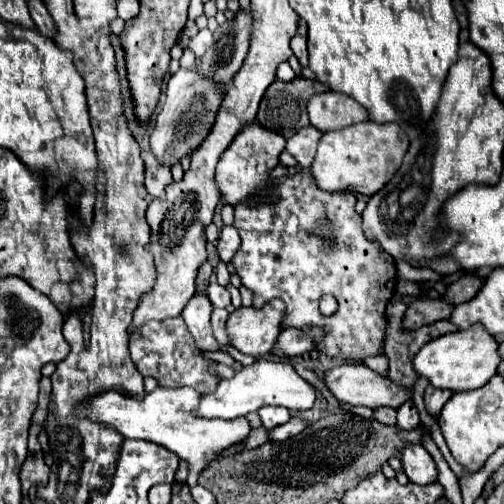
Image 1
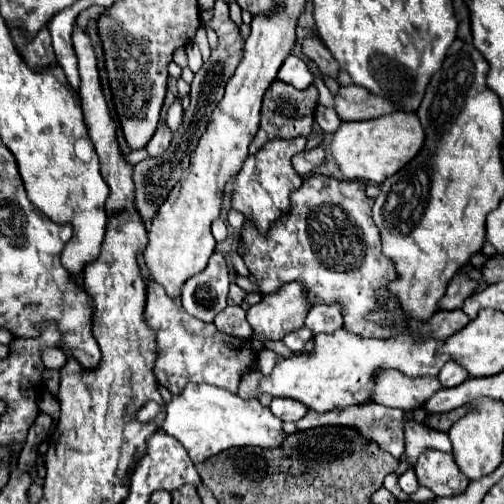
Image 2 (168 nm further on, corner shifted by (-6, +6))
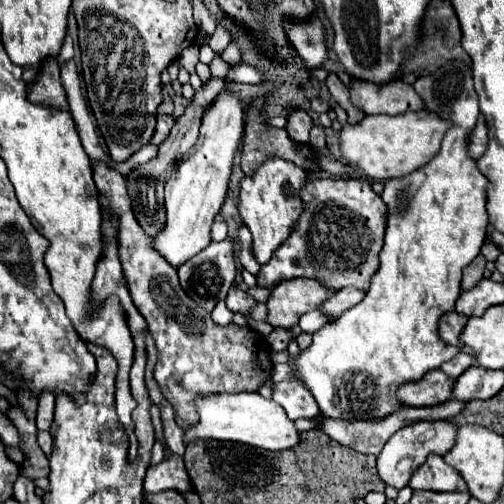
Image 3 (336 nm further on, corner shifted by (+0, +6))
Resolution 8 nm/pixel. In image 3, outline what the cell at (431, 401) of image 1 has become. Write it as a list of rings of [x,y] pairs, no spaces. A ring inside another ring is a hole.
[[[457,353],[451,361],[447,361],[447,363],[443,363],[441,365],[441,369],[443,369],[443,373],[449,373],[449,377],[459,377],[465,369],[469,369],[471,367],[471,363],[473,363],[473,359],[471,359],[471,355],[467,355],[467,353]]]

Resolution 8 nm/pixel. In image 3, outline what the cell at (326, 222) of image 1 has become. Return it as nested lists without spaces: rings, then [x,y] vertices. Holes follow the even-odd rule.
[[[313,179],[303,187],[301,199],[305,203],[305,211],[299,223],[295,225],[289,239],[273,253],[271,261],[261,267],[257,275],[257,285],[271,289],[279,281],[309,275],[331,289],[341,289],[349,285],[369,289],[369,281],[379,269],[379,251],[383,247],[385,235],[385,203],[371,189],[369,179]]]

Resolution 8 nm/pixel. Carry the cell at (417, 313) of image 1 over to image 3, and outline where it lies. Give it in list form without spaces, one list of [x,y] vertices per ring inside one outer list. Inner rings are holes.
[[[479,255],[477,259],[473,259],[465,269],[463,269],[463,281],[461,281],[461,287],[463,289],[471,289],[475,287],[481,279],[483,279],[483,271],[485,271],[485,257]]]

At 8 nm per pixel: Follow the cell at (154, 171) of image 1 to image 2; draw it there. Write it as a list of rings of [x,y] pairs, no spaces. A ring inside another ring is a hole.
[[[161,125],[157,131],[155,131],[155,135],[151,137],[151,141],[147,143],[147,153],[151,155],[151,157],[159,157],[161,153],[165,153],[165,149],[169,147],[169,143],[171,143],[171,133],[169,133],[169,129],[165,127],[165,125]]]

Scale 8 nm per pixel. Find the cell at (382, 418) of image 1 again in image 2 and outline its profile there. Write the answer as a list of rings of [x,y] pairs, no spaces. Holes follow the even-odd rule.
[[[405,411],[405,453],[403,459],[409,459],[411,465],[425,449],[437,449],[453,453],[447,433],[423,429],[421,423],[413,421],[413,411]]]

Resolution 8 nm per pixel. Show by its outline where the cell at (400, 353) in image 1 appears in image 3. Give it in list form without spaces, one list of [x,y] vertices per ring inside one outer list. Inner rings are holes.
[[[455,311],[443,315],[441,325],[439,325],[439,335],[441,335],[441,339],[443,339],[445,343],[449,343],[449,345],[461,347],[459,335],[461,335],[463,327],[467,325],[467,321],[469,321],[469,317],[465,317],[465,315],[461,315],[461,313],[455,313]]]

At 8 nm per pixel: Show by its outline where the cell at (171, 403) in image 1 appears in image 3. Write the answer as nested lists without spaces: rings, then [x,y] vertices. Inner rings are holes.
[[[221,393],[199,397],[197,401],[199,423],[185,429],[185,443],[195,439],[219,439],[219,441],[237,441],[253,447],[281,451],[293,449],[299,441],[299,431],[293,421],[287,417],[285,409],[271,399],[261,397],[259,393]]]

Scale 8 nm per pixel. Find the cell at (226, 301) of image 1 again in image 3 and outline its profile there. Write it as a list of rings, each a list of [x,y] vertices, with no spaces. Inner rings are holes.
[[[229,289],[229,295],[227,295],[227,309],[229,311],[249,315],[255,305],[257,305],[257,301],[249,293],[245,293],[241,289]]]

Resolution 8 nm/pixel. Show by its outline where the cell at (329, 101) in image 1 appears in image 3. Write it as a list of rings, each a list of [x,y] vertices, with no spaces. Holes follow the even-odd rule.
[[[401,79],[389,81],[385,85],[373,85],[363,81],[351,81],[351,101],[367,115],[399,115],[405,111],[423,109],[423,101],[417,91],[403,83]]]

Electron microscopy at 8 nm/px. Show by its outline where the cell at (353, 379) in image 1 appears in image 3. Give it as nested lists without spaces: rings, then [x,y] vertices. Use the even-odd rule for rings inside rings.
[[[441,369],[429,371],[421,381],[415,383],[405,383],[399,387],[397,397],[405,405],[413,407],[429,407],[429,405],[439,405],[449,399],[449,393],[453,391],[457,379],[447,377]]]

